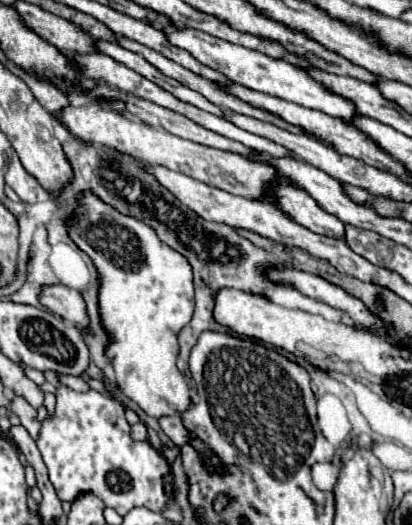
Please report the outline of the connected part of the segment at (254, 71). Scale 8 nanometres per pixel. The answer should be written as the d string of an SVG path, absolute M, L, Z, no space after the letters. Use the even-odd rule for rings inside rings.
M167 24L167 26L159 26L159 30L165 34L165 38L169 40L169 44L187 50L195 60L199 60L203 66L209 66L217 72L221 72L223 76L227 76L229 80L243 84L247 88L301 104L305 108L313 108L313 110L321 110L333 118L353 118L353 114L357 114L353 110L353 102L345 102L345 98L329 94L329 90L325 90L325 86L321 86L319 82L313 82L313 78L309 78L301 68L295 68L289 62L283 60L275 60L269 58L257 50L249 50L231 42L225 42L221 38L213 38L211 34L205 34L201 30L189 28L189 26L179 26L179 24Z

